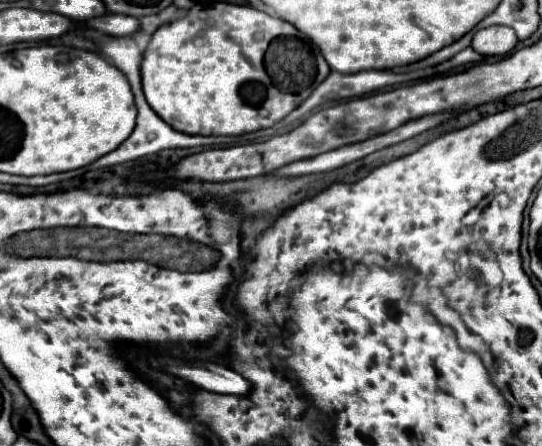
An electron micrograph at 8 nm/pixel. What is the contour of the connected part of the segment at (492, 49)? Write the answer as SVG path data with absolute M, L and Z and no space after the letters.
M496 25L496 27L488 27L488 29L480 29L474 39L472 39L472 47L474 51L482 53L482 55L506 55L510 53L518 43L518 37L514 33L514 29Z

